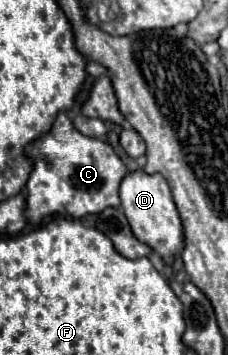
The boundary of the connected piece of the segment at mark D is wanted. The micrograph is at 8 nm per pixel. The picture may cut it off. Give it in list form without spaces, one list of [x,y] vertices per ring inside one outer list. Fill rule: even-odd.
[[[142,169],[132,171],[120,183],[120,201],[134,235],[142,243],[150,245],[164,261],[172,261],[172,257],[182,249],[182,221],[166,179],[160,173],[148,175]]]

